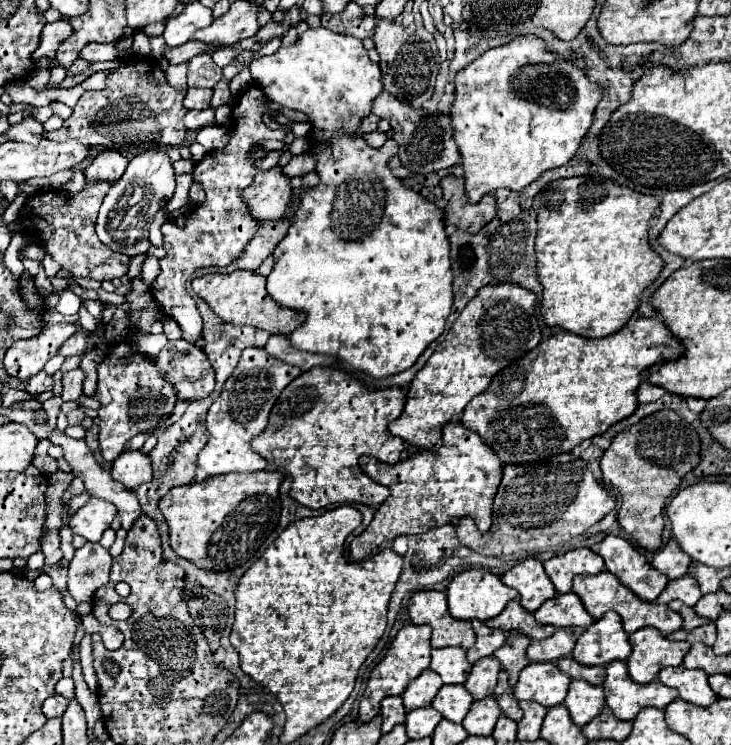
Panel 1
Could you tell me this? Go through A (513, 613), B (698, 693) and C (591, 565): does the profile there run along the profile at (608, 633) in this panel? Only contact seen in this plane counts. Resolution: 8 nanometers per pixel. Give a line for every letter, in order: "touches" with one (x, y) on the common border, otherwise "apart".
A: apart
B: apart
C: apart

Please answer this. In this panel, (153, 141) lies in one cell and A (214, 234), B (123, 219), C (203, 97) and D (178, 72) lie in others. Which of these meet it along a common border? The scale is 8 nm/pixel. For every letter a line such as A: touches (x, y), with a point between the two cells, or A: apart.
A: apart
B: touches (145, 152)
C: touches (183, 100)
D: touches (171, 84)

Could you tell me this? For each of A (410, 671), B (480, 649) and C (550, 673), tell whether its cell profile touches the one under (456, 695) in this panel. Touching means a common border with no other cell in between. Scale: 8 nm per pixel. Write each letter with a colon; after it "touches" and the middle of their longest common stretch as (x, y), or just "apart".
A: apart
B: apart
C: apart

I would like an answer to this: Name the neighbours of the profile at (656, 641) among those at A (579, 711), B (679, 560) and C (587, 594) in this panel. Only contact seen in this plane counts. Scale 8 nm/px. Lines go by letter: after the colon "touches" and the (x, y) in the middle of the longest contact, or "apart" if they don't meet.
A: apart
B: apart
C: touches (651, 627)

